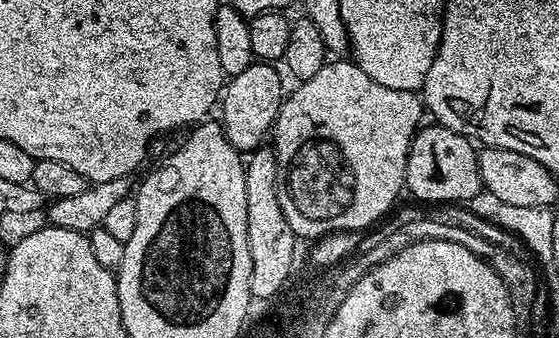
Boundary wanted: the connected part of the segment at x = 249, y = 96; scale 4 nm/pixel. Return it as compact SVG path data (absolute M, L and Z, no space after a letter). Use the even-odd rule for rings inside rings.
M255 62L243 74L228 77L219 97L219 123L231 146L242 154L252 154L266 143L283 103L281 76L269 62Z

